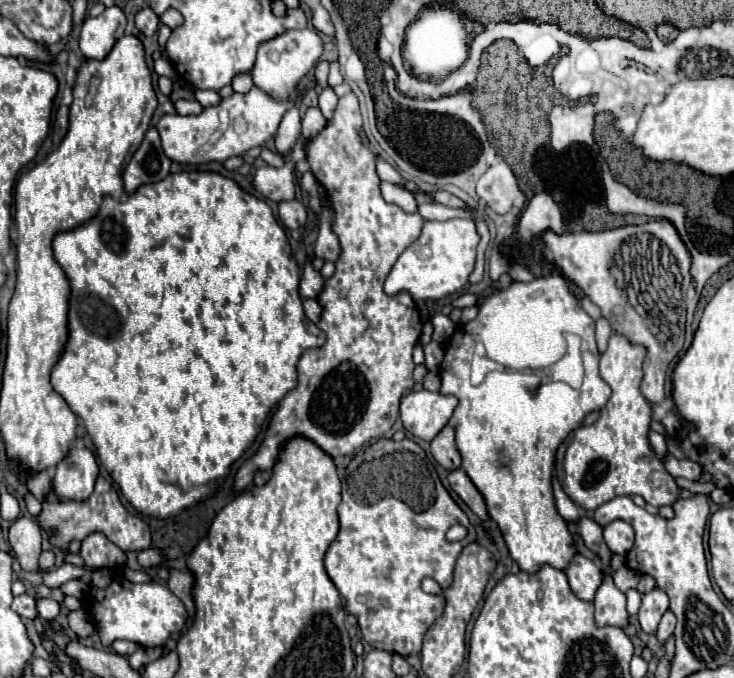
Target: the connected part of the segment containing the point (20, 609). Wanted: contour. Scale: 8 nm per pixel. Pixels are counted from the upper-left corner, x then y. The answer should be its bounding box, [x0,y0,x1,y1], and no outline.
[12,593,38,619]

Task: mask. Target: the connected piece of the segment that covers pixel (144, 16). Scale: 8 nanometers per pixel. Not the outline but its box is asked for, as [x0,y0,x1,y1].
[136,7,160,35]

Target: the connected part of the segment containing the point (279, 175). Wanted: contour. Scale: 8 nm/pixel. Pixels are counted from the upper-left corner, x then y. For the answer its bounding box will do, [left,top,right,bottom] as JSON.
[254,161,296,203]

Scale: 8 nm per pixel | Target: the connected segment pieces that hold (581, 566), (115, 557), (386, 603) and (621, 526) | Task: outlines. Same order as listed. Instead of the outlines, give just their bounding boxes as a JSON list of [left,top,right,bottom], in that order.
[[564,553,602,601],[80,535,126,569],[324,439,476,657],[604,519,634,555]]

